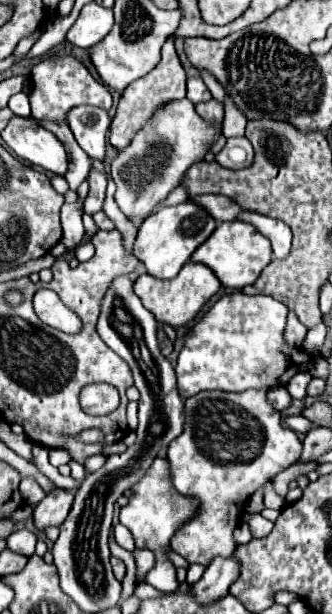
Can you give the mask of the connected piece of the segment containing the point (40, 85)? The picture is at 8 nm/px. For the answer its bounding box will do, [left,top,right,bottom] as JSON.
[29,55,112,123]

